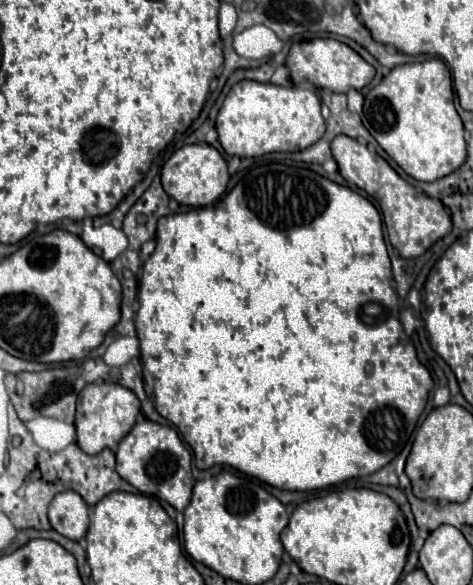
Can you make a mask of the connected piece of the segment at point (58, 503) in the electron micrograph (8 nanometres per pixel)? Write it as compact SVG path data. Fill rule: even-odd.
M74 490L60 492L48 510L50 524L70 540L80 540L88 528L88 506Z

